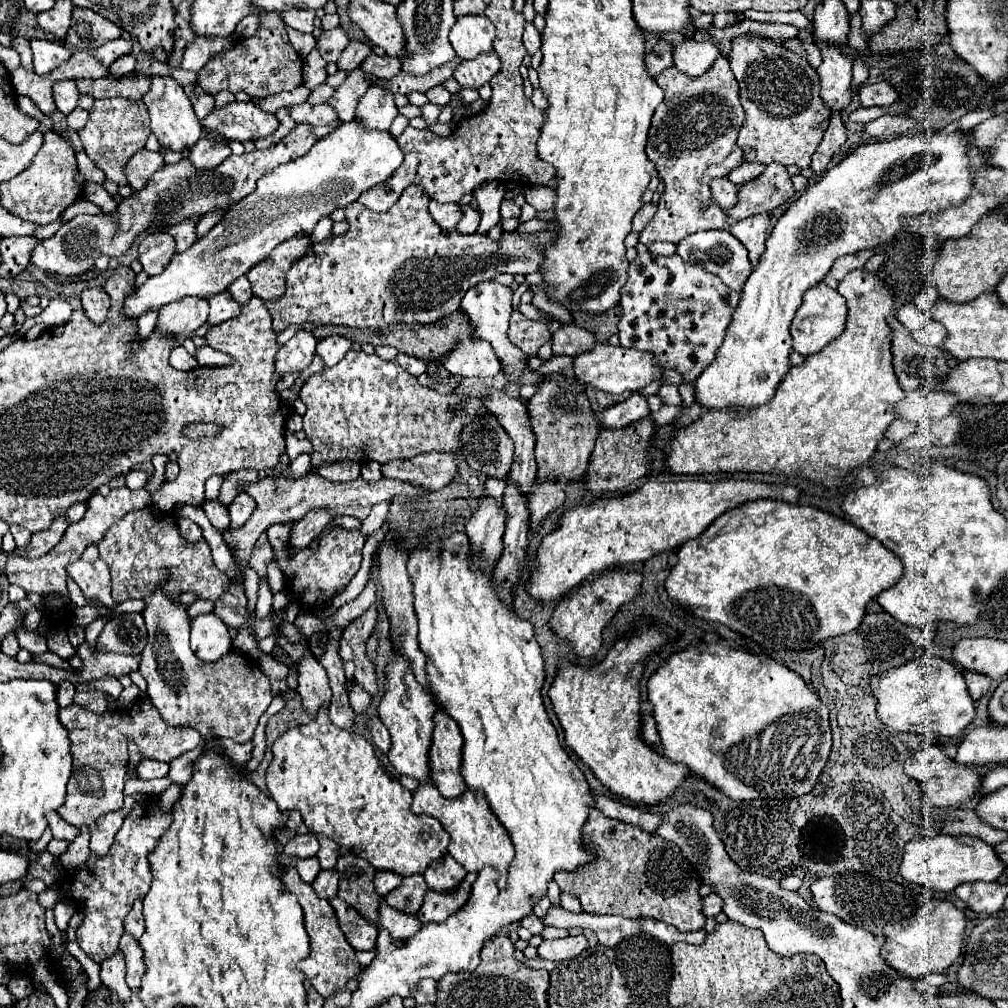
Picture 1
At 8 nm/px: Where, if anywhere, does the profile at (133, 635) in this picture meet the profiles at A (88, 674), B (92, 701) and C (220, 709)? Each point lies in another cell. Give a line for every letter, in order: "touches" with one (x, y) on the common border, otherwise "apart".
A: touches (116, 652)
B: apart
C: touches (145, 631)

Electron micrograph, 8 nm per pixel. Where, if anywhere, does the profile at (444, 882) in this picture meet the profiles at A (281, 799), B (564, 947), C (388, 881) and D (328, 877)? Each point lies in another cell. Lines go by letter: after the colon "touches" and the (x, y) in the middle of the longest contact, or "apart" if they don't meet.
A: touches (434, 860)
B: apart
C: apart
D: apart

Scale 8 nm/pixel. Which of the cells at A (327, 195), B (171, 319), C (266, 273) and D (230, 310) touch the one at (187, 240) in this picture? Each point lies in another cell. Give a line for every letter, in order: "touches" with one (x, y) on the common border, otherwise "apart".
A: touches (188, 247)
B: apart
C: apart
D: apart

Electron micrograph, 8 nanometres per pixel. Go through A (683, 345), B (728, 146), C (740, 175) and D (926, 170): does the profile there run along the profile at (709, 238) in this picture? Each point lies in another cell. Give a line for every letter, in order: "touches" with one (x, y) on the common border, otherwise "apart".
A: touches (708, 272)
B: touches (697, 232)
C: apart
D: touches (746, 280)

